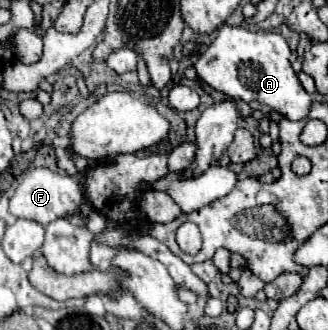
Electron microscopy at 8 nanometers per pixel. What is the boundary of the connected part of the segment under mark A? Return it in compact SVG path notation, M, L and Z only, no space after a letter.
M223 24L217 30L217 38L207 46L193 68L201 82L229 98L241 98L257 110L279 110L289 120L301 120L309 114L311 96L303 90L297 74L293 72L289 54L291 50L281 34L263 30L251 32L241 26Z

